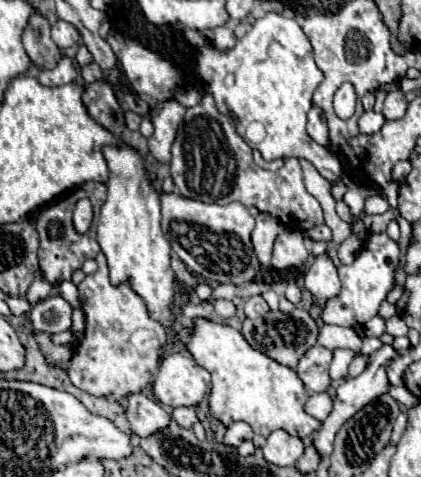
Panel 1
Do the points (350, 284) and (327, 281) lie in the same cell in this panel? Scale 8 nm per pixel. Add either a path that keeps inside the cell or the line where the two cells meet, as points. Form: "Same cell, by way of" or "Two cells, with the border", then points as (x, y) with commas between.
Two cells, with the border (324, 304), (329, 299), (331, 299), (331, 297), (338, 295), (338, 292), (341, 290), (341, 282), (338, 276), (339, 270)

